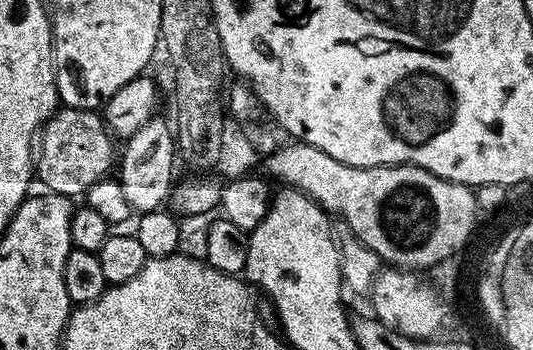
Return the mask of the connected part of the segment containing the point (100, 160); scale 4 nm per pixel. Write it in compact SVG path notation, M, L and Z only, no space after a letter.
M60 107L41 127L41 136L37 141L37 181L48 193L60 193L72 199L82 198L95 183L106 178L112 172L117 161L117 145L107 122L94 109L68 109Z

